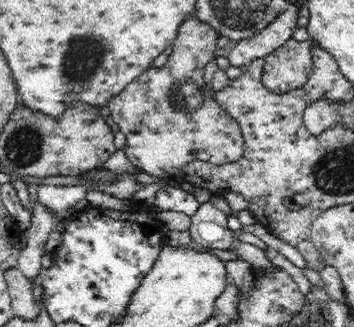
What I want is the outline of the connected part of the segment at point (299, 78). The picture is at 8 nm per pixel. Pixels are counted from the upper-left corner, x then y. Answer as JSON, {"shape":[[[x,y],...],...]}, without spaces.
{"shape":[[[291,38],[266,55],[265,65],[263,65],[265,86],[270,90],[283,93],[302,86],[312,72],[311,45],[319,46],[313,39],[301,42]]]}

